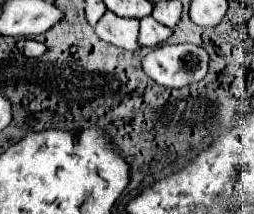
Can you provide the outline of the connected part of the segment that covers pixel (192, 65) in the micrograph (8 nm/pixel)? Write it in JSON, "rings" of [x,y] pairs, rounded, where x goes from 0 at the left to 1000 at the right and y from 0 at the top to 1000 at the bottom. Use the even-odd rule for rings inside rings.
{"rings":[[[752,201],[650,210],[563,266],[563,332],[642,407],[728,407],[776,388],[815,350],[815,322],[815,238]]]}

